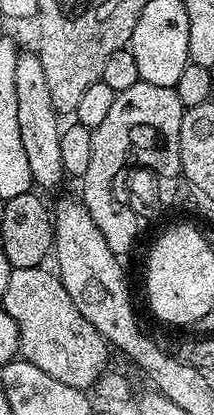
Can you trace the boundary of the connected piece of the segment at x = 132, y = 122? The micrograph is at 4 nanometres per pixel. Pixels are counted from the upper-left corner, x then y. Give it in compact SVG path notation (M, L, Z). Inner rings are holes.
M138 82L132 89L117 92L112 101L112 109L104 122L92 131L92 158L88 164L88 173L80 180L82 195L80 201L92 213L92 221L104 233L108 249L119 257L126 257L133 247L134 219L120 217L114 212L114 203L110 203L110 175L122 167L125 159L135 159L140 163L162 163L162 171L182 171L180 165L180 123L184 108L180 97L172 87L148 85Z

